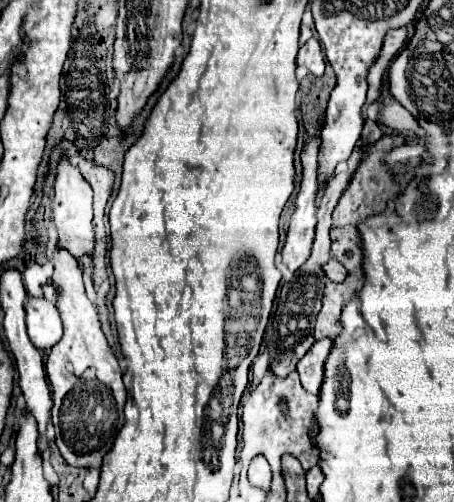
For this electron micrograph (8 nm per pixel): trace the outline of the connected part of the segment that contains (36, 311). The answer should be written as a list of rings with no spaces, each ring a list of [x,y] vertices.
[[[27,298],[27,334],[35,348],[49,354],[49,350],[61,340],[63,324],[53,302],[45,298]]]

